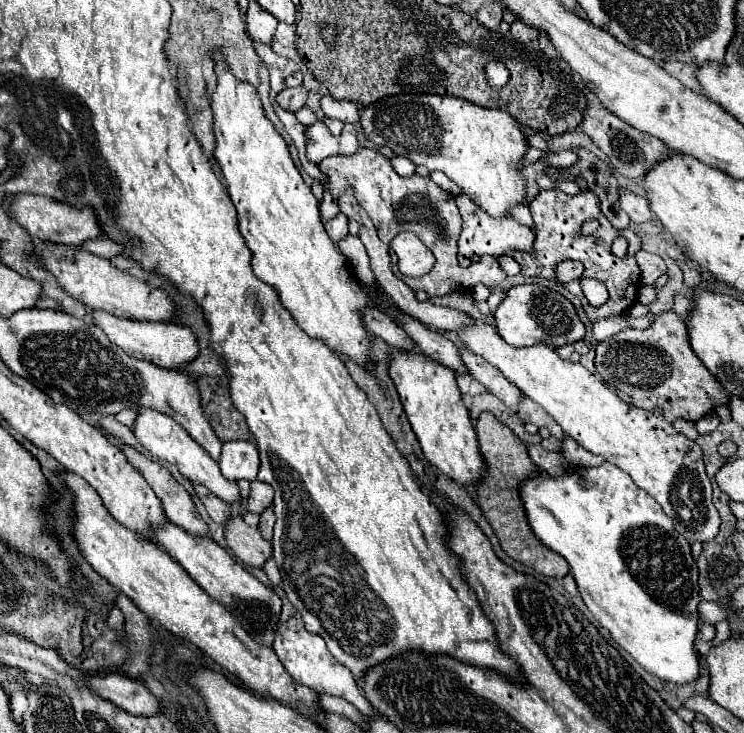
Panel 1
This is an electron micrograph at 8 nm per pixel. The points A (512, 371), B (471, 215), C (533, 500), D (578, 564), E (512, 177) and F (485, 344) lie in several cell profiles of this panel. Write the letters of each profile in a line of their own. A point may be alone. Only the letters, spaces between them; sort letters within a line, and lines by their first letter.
A F
B
C D
E

